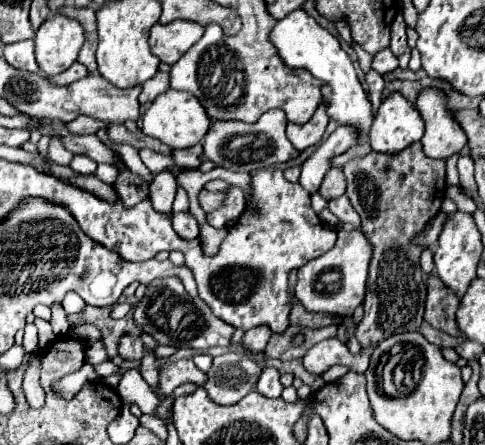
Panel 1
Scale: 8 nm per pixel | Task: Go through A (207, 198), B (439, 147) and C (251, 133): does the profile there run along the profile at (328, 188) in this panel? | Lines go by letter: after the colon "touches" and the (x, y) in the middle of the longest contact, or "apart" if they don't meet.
A: apart
B: apart
C: apart

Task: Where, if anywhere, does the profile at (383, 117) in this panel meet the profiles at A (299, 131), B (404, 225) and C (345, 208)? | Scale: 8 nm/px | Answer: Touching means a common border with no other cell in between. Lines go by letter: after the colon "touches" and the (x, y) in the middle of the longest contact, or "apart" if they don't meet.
A: apart
B: touches (398, 151)
C: apart

